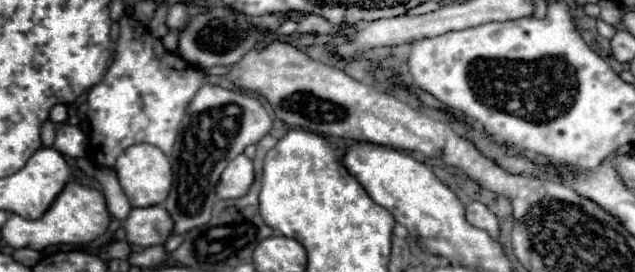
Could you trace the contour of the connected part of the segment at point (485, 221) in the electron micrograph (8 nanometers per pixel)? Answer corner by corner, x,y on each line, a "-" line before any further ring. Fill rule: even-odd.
471,202
465,206
465,218
471,226
485,230
491,238
499,236
499,220
497,216
481,202

